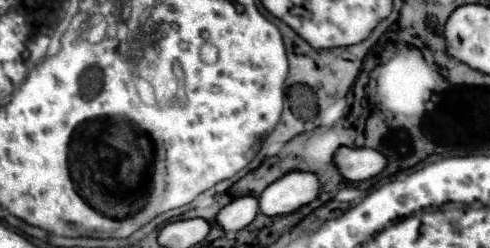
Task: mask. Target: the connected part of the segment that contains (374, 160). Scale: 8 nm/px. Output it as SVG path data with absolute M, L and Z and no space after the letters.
M341 146L335 156L333 164L339 174L349 182L361 182L377 176L385 166L387 160L381 152L373 148L345 148Z

